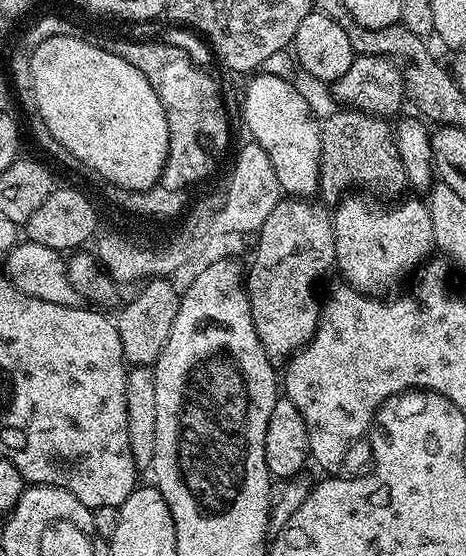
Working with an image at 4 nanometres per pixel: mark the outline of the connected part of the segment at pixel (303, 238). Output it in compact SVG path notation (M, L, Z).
M282 197L275 205L275 209L271 209L271 214L267 216L267 221L263 221L261 230L256 232L255 239L257 239L257 248L253 251L253 264L247 267L247 274L244 276L245 292L249 295L249 304L251 305L251 317L255 321L255 333L259 337L259 341L263 345L263 349L268 353L269 358L274 361L288 360L293 352L304 347L308 343L310 337L315 333L317 322L321 316L321 303L319 302L319 295L317 299L317 282L324 277L330 270L334 270L337 258L335 257L335 233L333 232L333 221L330 212L326 210L320 202L310 201L305 197Z

